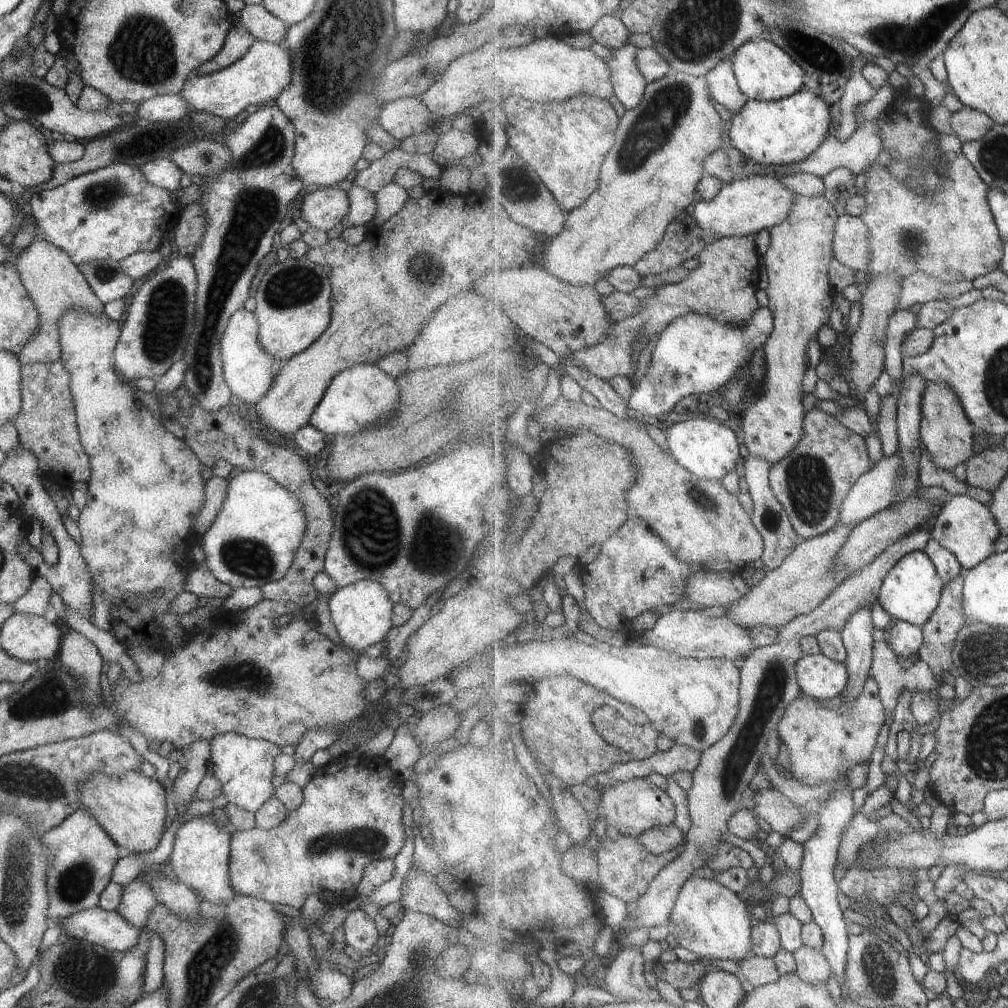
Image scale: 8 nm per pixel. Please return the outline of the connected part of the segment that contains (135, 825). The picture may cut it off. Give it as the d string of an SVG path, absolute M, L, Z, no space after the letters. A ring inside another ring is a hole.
M129 771L115 779L103 773L92 773L78 789L80 808L88 810L109 838L127 853L153 850L165 831L166 792L156 779L145 777L141 772Z

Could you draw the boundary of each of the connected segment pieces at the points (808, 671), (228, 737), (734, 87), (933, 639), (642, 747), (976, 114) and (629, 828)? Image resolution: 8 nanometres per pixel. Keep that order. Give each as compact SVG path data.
M822 652L804 655L797 663L796 677L800 688L818 700L842 696L849 680L846 663L834 661Z
M226 732L210 738L209 771L215 775L222 786L222 794L229 804L254 813L274 792L271 788L272 764L276 754L280 753L277 745L261 739Z
M732 58L722 60L707 74L708 83L716 102L729 109L735 116L749 100L741 90Z
M964 569L962 574L949 581L944 586L944 592L942 594L940 605L937 607L935 613L930 618L930 621L925 624L923 629L924 643L920 648L919 660L925 661L934 670L934 675L939 681L939 684L943 683L941 681L941 676L945 672L949 672L951 662L953 662L954 651L953 646L956 643L958 632L967 624L964 613L964 582L966 570Z
M601 706L593 712L593 724L605 742L628 752L633 760L644 761L660 751L658 738L661 734L651 722L634 725L613 707Z
M967 106L953 113L949 121L962 143L980 141L996 125L988 114Z
M648 778L621 781L614 787L603 790L600 799L597 814L605 818L607 824L614 825L619 833L625 835L639 837L649 829L675 822L677 811L675 812L673 800L665 790L653 785Z

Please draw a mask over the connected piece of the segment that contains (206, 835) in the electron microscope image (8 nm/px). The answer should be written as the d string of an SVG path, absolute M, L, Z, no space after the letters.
M195 815L175 832L172 852L164 864L172 868L179 883L199 894L199 900L219 906L235 896L228 877L229 851L230 832L209 815Z

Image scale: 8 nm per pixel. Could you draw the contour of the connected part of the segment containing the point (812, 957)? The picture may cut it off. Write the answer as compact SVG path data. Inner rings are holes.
M804 944L794 952L794 955L797 963L796 971L807 982L827 982L833 975L829 959L825 958L822 951Z

